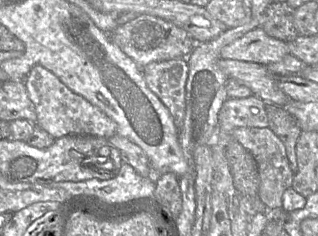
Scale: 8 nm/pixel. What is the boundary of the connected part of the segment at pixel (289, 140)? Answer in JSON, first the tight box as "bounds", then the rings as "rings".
{"bounds":[266,104,302,174],"rings":[[[266,104],[268,127],[283,142],[293,174],[298,170],[296,144],[302,132],[297,120],[283,106]]]}

